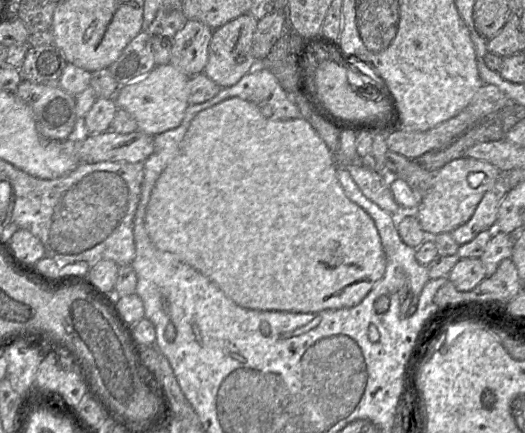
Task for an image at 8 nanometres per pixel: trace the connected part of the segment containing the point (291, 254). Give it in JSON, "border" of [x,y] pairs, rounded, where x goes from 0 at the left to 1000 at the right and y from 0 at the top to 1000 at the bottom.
{"border":[[[440,224],[385,254],[364,279],[337,360],[299,413],[278,483],[276,522],[293,566],[333,587],[404,647],[427,679],[463,711],[541,721],[610,721],[684,702],[730,640],[735,591],[707,499],[657,448],[642,409],[636,356],[581,273],[514,275],[482,236]]]}

